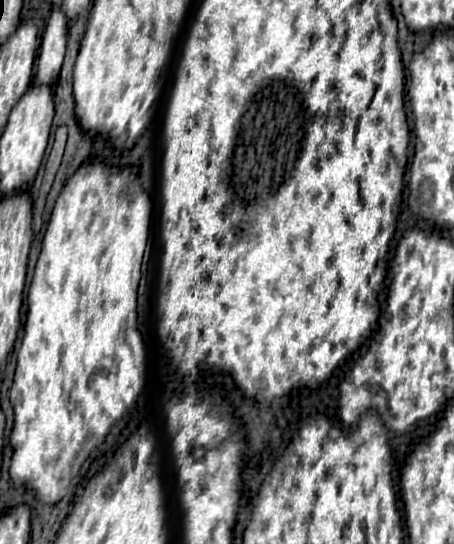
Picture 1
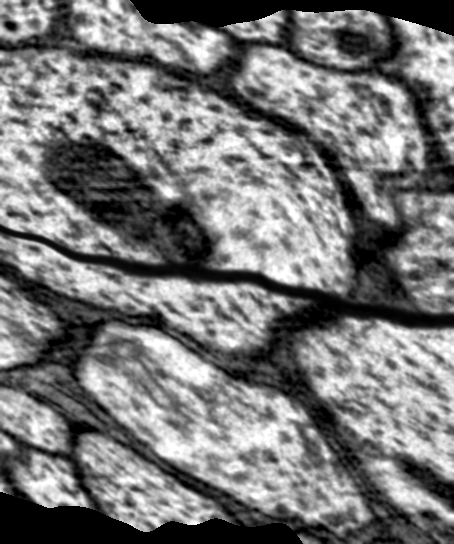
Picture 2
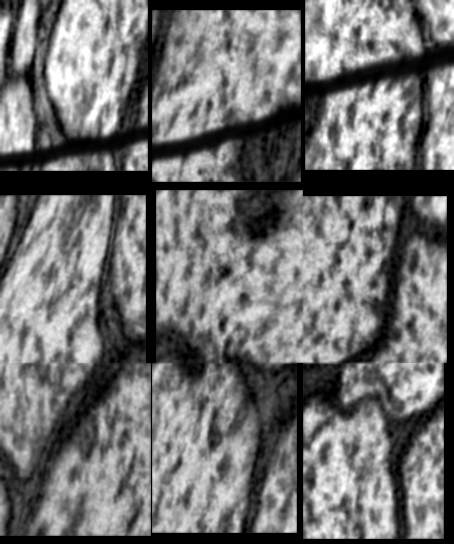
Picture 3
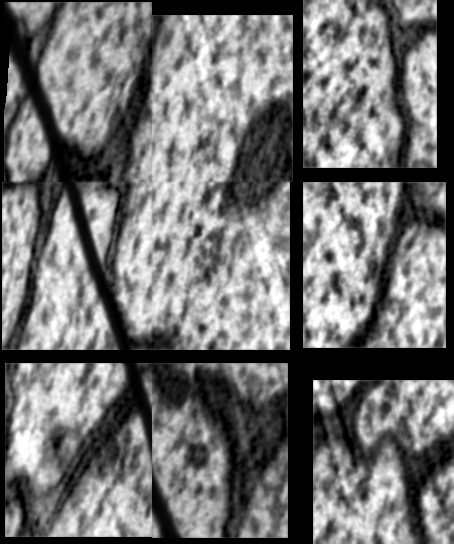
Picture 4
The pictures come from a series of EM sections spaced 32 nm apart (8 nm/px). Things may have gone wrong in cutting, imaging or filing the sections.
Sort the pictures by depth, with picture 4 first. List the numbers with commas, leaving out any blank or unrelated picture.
4, 1, 3, 2

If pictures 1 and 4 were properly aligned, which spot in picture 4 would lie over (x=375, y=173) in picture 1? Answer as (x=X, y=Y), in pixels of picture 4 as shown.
(x=366, y=163)

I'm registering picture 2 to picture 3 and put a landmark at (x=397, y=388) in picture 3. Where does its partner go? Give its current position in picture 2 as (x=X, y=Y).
(x=396, y=163)

